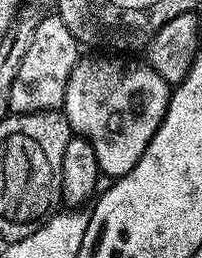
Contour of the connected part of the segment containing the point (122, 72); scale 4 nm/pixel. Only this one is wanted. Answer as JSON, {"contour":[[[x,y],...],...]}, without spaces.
{"contour":[[[129,55],[117,56],[121,57],[82,56],[71,71],[63,106],[70,130],[76,136],[90,141],[91,147],[95,149],[100,172],[114,179],[125,177],[127,171],[131,171],[135,163],[141,161],[143,151],[147,151],[151,139],[157,135],[158,127],[164,123],[165,112],[171,103],[171,85],[163,79],[163,75],[156,73],[144,60],[132,61],[125,57]]]}

